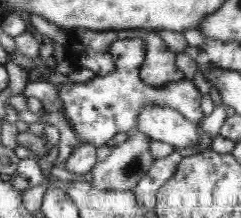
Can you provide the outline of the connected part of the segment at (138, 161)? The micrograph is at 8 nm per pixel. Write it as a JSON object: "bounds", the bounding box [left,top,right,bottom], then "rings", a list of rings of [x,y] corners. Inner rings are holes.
{"bounds":[90,130,154,191],"rings":[[[137,130],[112,148],[103,162],[96,162],[90,170],[92,188],[98,191],[130,191],[148,173],[154,163],[150,152],[150,136]]]}

